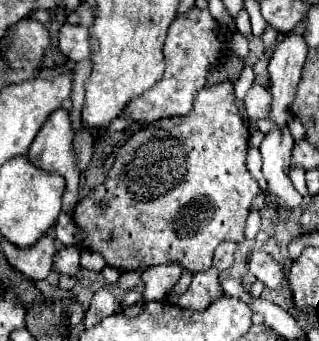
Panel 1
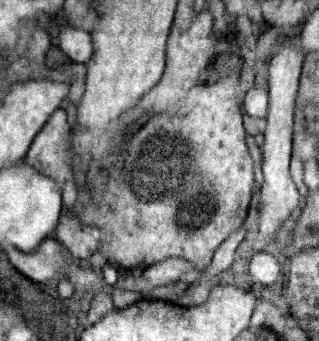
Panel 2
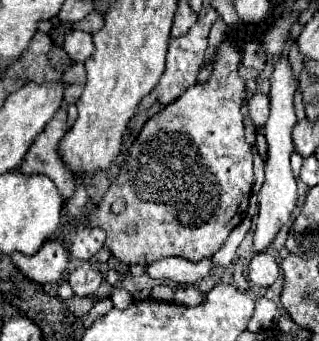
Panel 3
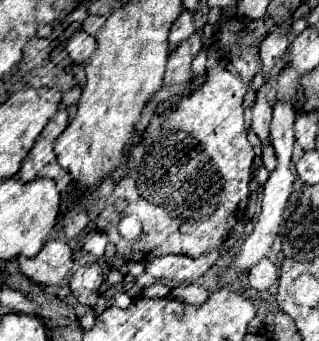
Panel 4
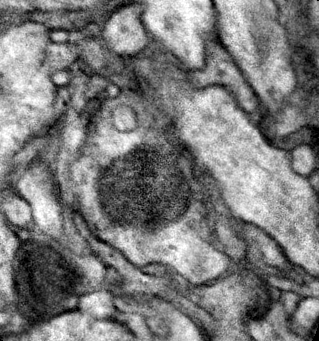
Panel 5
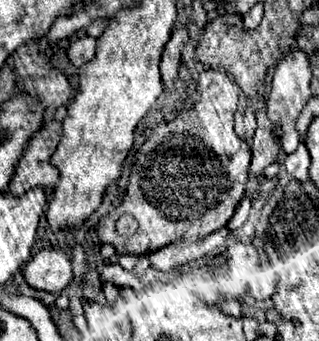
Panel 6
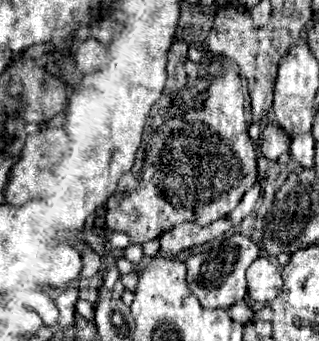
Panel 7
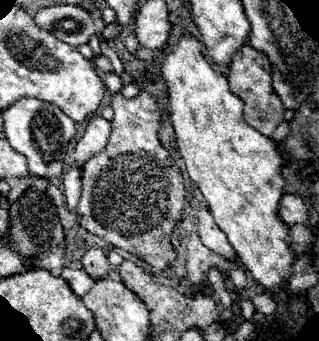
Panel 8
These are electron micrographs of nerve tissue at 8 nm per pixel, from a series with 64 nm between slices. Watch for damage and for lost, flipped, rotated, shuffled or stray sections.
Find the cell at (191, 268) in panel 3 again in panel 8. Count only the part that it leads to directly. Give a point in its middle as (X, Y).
(92, 141)

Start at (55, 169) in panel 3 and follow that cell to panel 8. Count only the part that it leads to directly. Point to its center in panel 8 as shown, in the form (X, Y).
(248, 77)

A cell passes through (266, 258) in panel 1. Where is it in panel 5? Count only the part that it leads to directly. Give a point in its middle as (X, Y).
(16, 210)

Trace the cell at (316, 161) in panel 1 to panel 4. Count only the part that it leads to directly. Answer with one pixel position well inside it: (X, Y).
(305, 124)

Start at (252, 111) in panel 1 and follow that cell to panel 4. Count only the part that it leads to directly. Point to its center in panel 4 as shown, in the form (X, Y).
(262, 113)

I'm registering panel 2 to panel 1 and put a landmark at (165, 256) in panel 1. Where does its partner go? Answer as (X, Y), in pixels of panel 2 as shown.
(165, 256)

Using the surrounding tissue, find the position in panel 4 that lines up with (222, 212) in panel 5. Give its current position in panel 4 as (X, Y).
(168, 96)

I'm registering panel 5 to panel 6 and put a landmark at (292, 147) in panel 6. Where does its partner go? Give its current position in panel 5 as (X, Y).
(120, 305)

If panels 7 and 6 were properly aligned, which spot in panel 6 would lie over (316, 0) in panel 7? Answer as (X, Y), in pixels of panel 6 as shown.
(308, 10)

